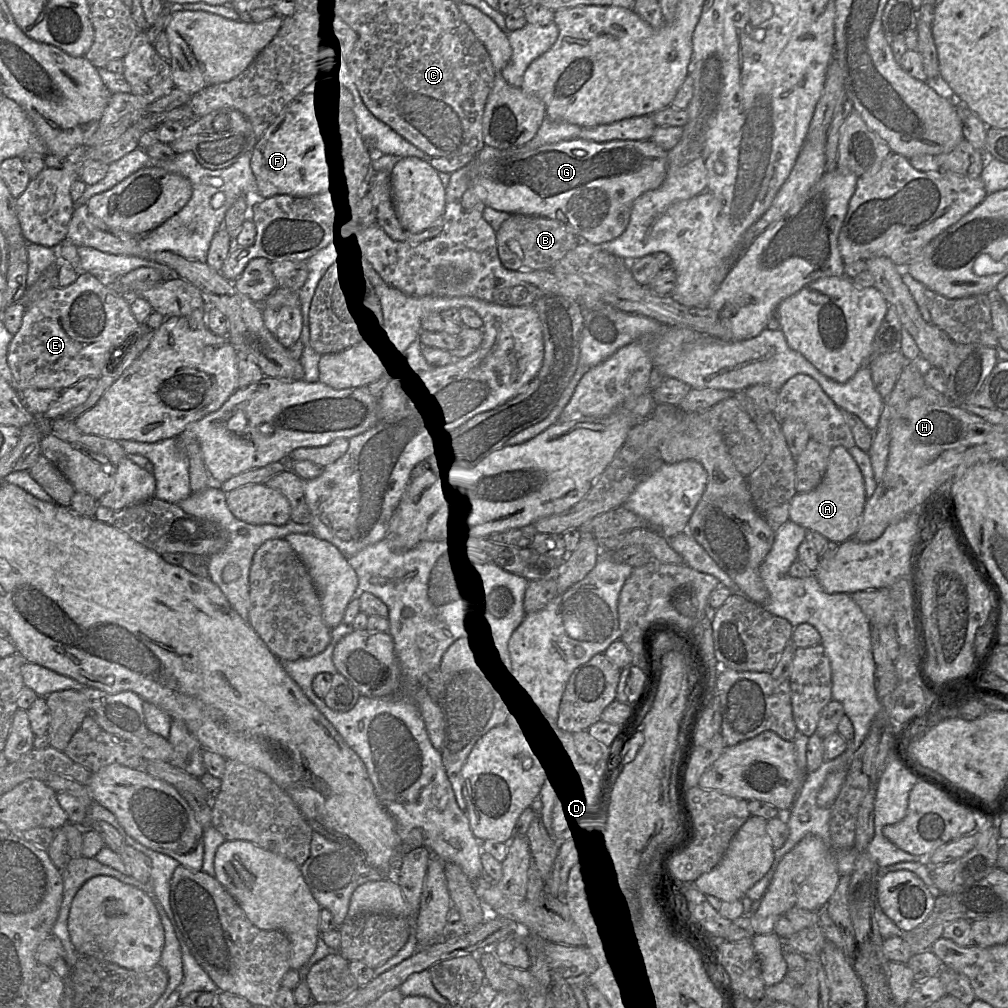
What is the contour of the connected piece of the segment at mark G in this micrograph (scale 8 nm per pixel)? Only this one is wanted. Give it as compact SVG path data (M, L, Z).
M583 139L561 141L487 162L475 158L469 164L469 186L486 206L495 210L558 220L581 240L605 244L626 230L635 200L662 185L667 172L667 153L650 139L603 143Z

